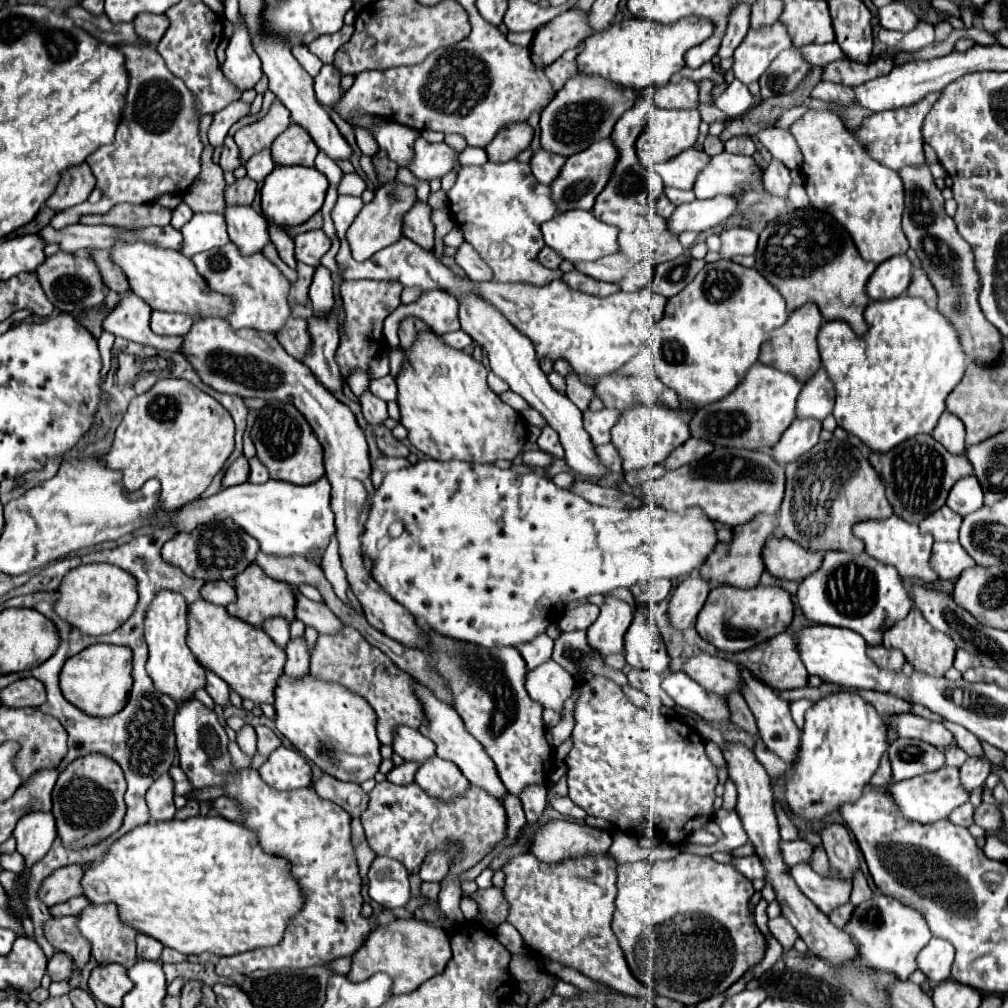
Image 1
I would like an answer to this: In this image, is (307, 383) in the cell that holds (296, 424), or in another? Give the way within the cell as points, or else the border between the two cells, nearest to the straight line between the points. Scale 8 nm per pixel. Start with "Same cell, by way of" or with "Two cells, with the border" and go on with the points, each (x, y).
Two cells, with the border (269, 402), (278, 400), (287, 404), (293, 404), (305, 417), (309, 426), (313, 429), (316, 439), (323, 447), (325, 476)

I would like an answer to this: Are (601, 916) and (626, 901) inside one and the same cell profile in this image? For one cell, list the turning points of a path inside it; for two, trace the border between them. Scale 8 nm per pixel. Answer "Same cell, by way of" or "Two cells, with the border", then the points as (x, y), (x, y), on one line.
Two cells, with the border (619, 862), (617, 868), (615, 913), (613, 914), (611, 928), (619, 941), (619, 946), (621, 946), (633, 976), (644, 984)

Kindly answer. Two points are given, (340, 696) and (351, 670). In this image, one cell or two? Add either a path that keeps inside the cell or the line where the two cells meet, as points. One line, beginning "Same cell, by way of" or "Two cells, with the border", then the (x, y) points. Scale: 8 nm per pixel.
Two cells, with the border (310, 673), (318, 679), (342, 684), (356, 695), (363, 696), (377, 713), (377, 734), (382, 745)

